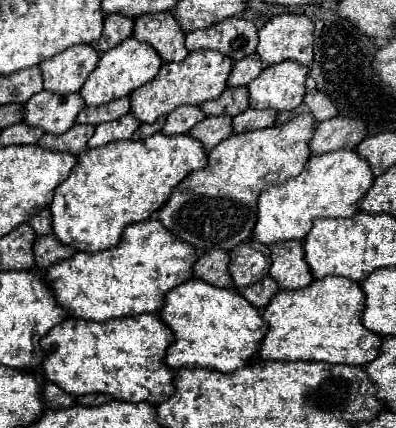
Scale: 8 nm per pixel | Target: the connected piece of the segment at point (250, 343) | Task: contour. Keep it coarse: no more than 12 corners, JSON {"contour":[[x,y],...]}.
{"contour":[[174,287],[170,369],[232,373],[258,359],[268,331],[236,289]]}

